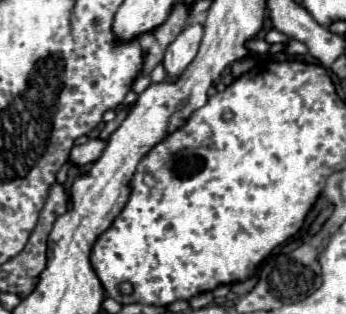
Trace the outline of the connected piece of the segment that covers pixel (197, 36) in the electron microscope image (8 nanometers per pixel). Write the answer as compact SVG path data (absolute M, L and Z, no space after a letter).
M191 23L183 29L183 33L169 45L163 67L167 71L169 81L177 81L183 71L189 67L189 63L195 59L199 45L203 39L203 27L199 23Z

